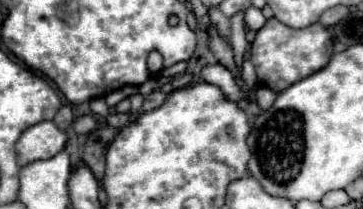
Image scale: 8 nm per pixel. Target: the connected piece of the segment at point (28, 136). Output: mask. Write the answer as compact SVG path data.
M40 122L30 126L16 142L18 166L30 164L40 158L52 158L66 146L68 134L62 132L54 122Z

